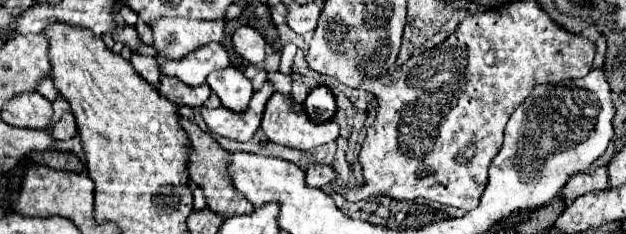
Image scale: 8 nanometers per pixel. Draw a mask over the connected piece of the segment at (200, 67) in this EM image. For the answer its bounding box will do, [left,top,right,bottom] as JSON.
[160,43,230,87]

